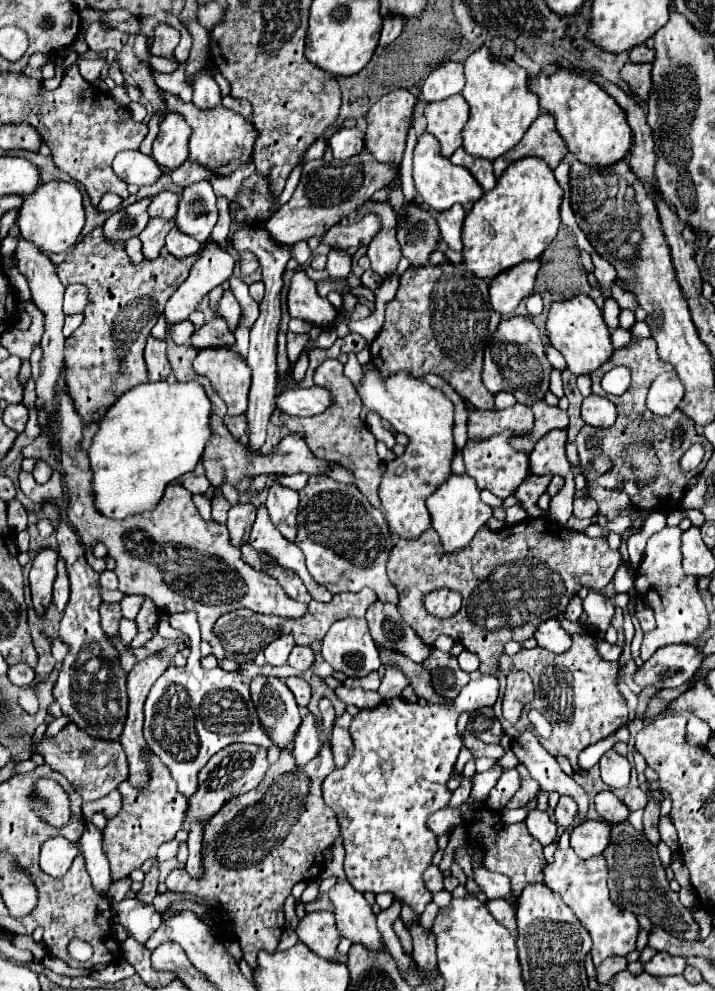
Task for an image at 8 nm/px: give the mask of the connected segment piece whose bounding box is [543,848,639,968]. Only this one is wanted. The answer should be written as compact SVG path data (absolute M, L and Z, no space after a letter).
M573 848L567 852L557 850L553 856L553 862L543 864L543 882L561 896L561 900L573 910L577 920L583 924L583 928L591 934L593 948L591 948L591 960L595 968L611 956L627 956L629 952L635 950L635 940L637 940L637 918L635 914L629 914L629 910L621 910L615 906L609 898L607 890L607 864L605 858L593 856L587 860L581 860Z

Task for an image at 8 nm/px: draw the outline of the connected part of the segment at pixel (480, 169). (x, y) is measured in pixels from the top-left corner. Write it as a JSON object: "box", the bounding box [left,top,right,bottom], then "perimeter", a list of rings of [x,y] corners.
{"box":[449,148,495,192],"perimeter":[[[457,148],[457,152],[449,158],[453,164],[459,164],[459,166],[465,166],[473,178],[481,184],[481,188],[485,192],[493,190],[495,188],[495,174],[493,174],[493,166],[491,166],[491,160],[487,158],[477,158],[477,156],[471,156],[465,152],[465,148]]]}

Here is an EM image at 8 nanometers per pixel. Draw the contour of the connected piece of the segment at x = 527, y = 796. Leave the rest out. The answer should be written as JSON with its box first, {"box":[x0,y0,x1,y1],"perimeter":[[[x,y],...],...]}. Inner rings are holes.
{"box":[506,764,540,809],"perimeter":[[[519,764],[516,769],[521,776],[521,788],[506,805],[506,808],[509,809],[525,806],[540,791],[538,782],[531,778],[527,768],[523,764]]]}

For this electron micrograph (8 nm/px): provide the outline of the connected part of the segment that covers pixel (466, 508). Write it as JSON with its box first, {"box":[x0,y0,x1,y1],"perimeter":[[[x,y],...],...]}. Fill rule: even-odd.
{"box":[427,474,493,554],"perimeter":[[[451,474],[449,480],[445,484],[441,484],[437,488],[437,492],[433,492],[433,496],[427,500],[427,510],[431,514],[433,528],[437,530],[447,554],[453,554],[453,552],[465,548],[473,540],[475,532],[493,516],[493,506],[485,504],[479,498],[479,488],[473,482],[473,478],[467,474],[463,474],[463,476]]]}

